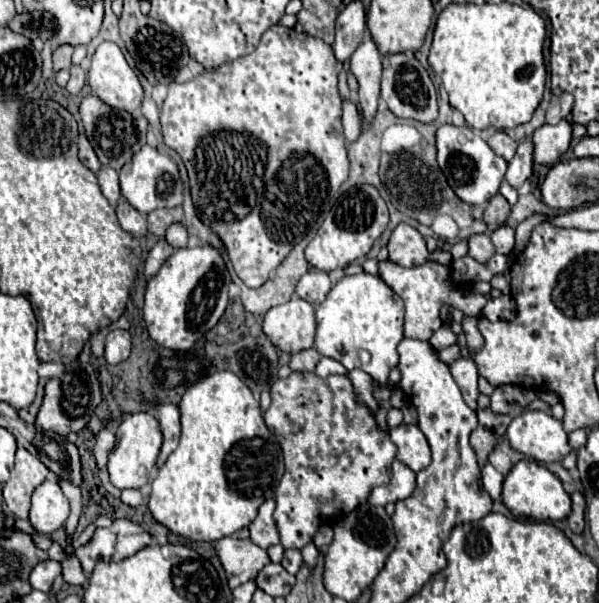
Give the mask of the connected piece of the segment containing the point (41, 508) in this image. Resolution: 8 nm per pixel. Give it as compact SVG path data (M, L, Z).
M46 479L32 493L30 523L42 535L50 535L68 519L68 501L54 479Z

